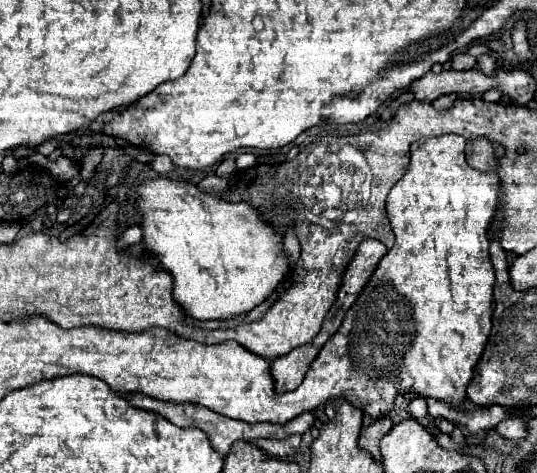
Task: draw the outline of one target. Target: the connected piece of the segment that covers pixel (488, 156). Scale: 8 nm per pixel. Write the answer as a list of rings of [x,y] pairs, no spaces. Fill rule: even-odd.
[[[478,138],[476,142],[468,144],[468,152],[466,152],[466,160],[472,168],[482,170],[482,172],[494,172],[498,166],[498,156],[502,154],[500,148],[490,146],[490,140],[486,138]]]

